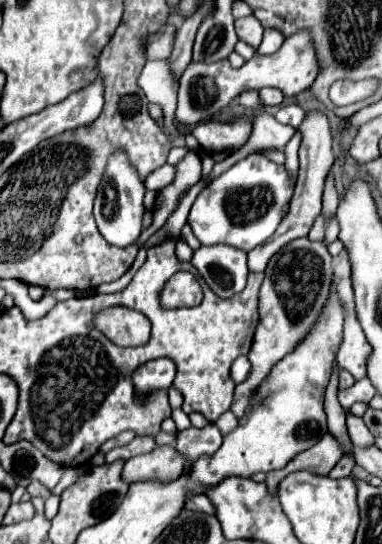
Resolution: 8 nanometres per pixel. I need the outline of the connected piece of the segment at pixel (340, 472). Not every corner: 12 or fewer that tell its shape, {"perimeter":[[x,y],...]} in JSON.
{"perimeter":[[353,456],[341,458],[329,478],[347,478],[355,466]]}

